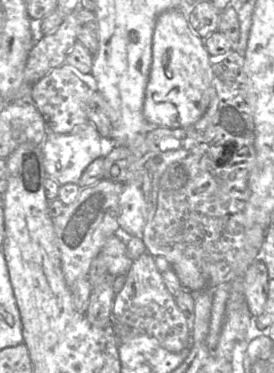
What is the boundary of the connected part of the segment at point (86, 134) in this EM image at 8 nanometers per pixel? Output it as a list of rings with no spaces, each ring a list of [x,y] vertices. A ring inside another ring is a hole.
[[[86,122],[68,134],[48,131],[41,144],[46,173],[60,186],[78,184],[87,166],[102,157],[101,139],[92,122]]]

